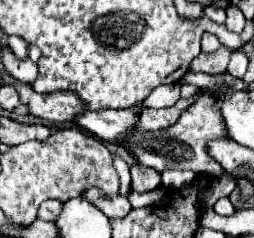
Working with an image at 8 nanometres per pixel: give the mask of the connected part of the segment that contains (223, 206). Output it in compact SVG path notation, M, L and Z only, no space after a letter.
M225 196L225 198L219 198L217 202L215 202L215 206L213 206L213 210L219 214L219 216L233 216L237 210L235 210L235 206L231 204L231 200Z

